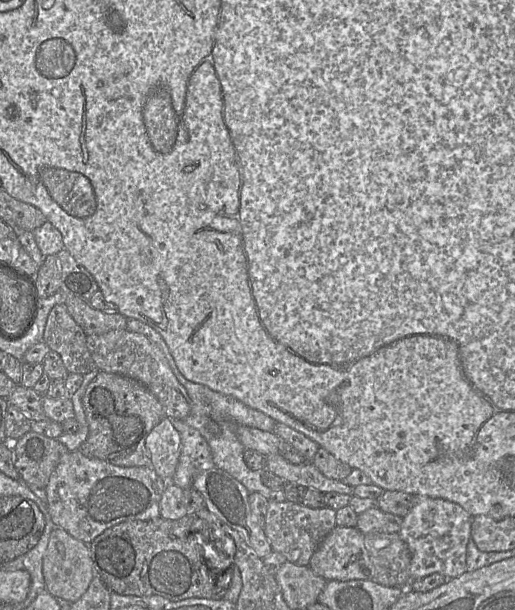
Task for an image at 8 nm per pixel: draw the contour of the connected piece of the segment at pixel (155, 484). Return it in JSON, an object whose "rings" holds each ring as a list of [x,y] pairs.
{"rings":[[[73,450],[62,457],[45,487],[47,510],[56,527],[90,544],[106,529],[121,522],[160,517],[159,502],[165,486],[150,465],[122,467]]]}

